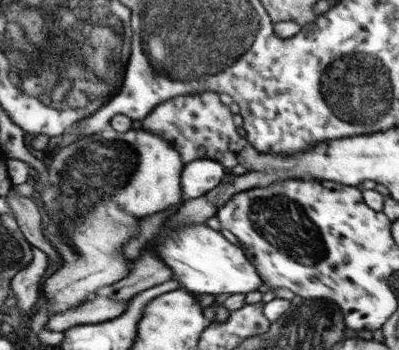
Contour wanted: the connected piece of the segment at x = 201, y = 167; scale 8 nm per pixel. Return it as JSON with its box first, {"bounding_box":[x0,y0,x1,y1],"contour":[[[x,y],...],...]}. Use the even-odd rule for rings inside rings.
{"bounding_box":[181,159,224,199],"contour":[[[195,159],[185,164],[181,177],[185,199],[196,199],[224,180],[224,167],[210,159]],[[186,173],[186,175],[184,175]]]}

